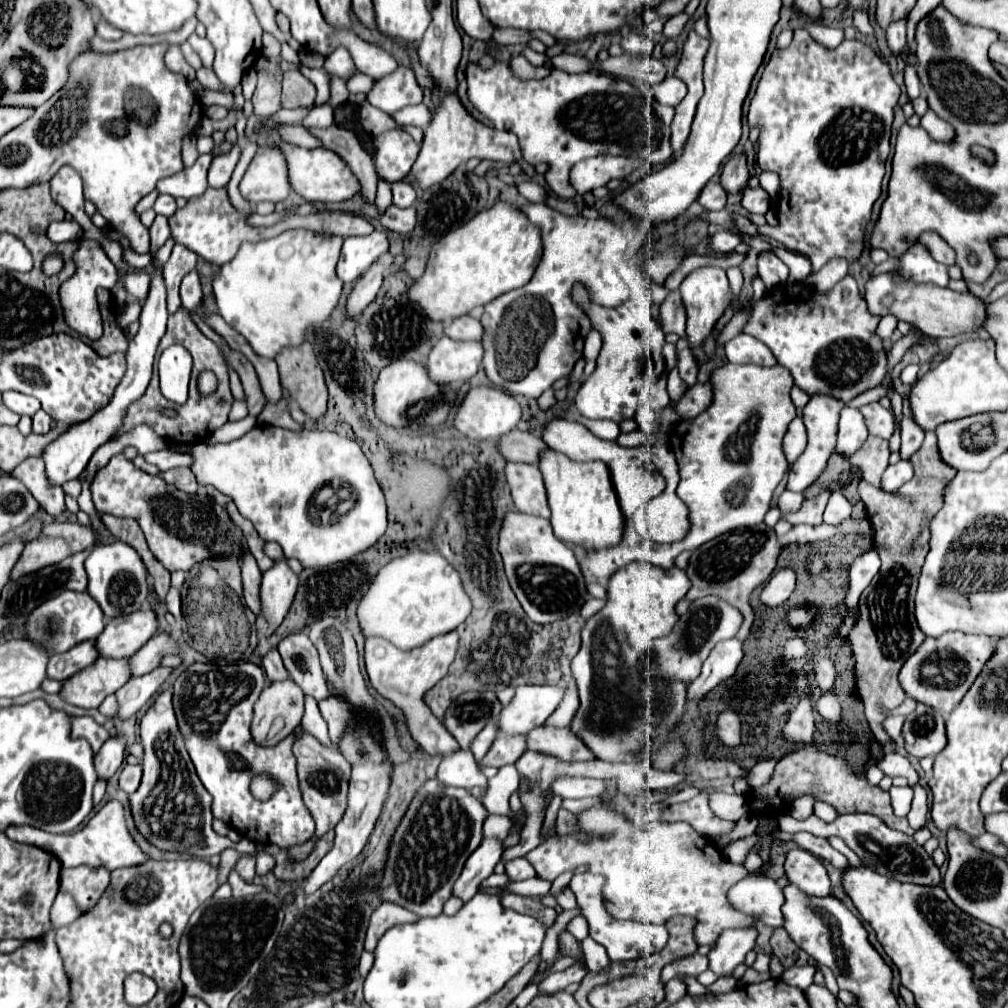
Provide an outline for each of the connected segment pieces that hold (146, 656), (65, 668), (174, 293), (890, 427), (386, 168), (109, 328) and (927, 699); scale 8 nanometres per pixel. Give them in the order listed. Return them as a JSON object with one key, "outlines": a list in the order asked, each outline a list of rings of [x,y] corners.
{"outlines":[[[[157,633],[155,637],[151,637],[141,651],[137,651],[135,655],[129,657],[129,669],[131,669],[131,677],[139,677],[145,675],[149,671],[153,671],[155,667],[159,667],[159,661],[165,653],[173,653],[177,655],[179,649],[175,645],[175,641],[167,635],[167,633]]],[[[83,641],[65,653],[53,655],[47,663],[47,677],[55,679],[55,681],[65,681],[71,675],[75,675],[77,671],[81,671],[81,667],[91,665],[97,657],[99,657],[99,653],[95,649],[95,643]]],[[[175,243],[173,253],[163,269],[163,279],[167,285],[167,307],[171,313],[177,311],[177,307],[181,307],[179,285],[181,285],[183,275],[187,275],[191,269],[195,269],[195,263],[197,263],[197,255],[193,251],[189,251],[185,245]]],[[[869,403],[869,405],[859,407],[859,411],[865,419],[869,435],[875,435],[881,439],[891,439],[891,435],[895,433],[895,421],[887,409],[883,409],[879,403]]],[[[401,127],[375,137],[375,167],[389,183],[405,179],[419,153],[419,145]]],[[[104,288],[97,289],[97,300],[101,309],[103,309],[103,323],[105,323],[105,331],[103,331],[103,337],[97,339],[97,341],[91,341],[87,339],[85,343],[89,347],[95,349],[97,355],[101,357],[109,357],[111,353],[117,353],[117,351],[125,351],[127,349],[127,339],[125,339],[125,333],[117,327],[115,323],[115,305],[113,305],[113,315],[111,315],[111,297],[109,297],[109,290]]],[[[945,633],[941,637],[927,637],[923,645],[905,661],[899,671],[899,683],[907,697],[925,703],[947,717],[963,699],[975,677],[981,673],[985,661],[993,655],[993,639],[985,635]]]]}

